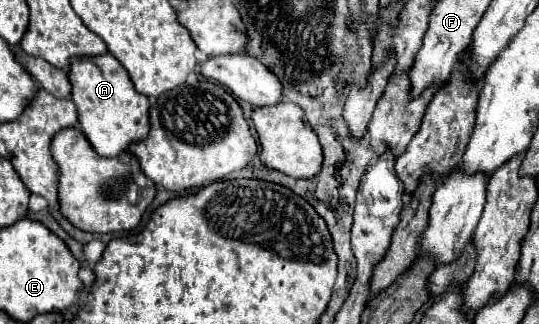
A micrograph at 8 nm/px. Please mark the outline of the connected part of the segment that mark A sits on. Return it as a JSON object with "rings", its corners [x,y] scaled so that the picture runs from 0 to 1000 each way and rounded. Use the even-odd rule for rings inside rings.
{"rings":[[[206,164],[132,182],[128,256],[147,398],[184,478],[224,478],[239,460],[239,441],[265,429],[276,410],[276,312],[250,281],[232,207],[224,207]]]}

